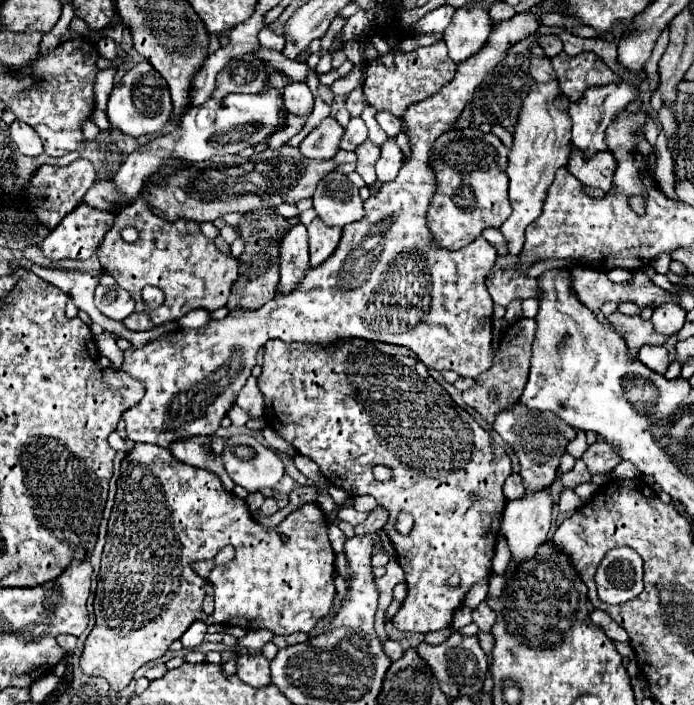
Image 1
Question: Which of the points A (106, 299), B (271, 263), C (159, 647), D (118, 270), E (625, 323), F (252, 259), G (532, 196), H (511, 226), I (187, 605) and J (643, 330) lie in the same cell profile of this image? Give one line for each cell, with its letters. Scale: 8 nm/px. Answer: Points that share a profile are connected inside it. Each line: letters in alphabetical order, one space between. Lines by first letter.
A
B F
C I
D
E J
G H

